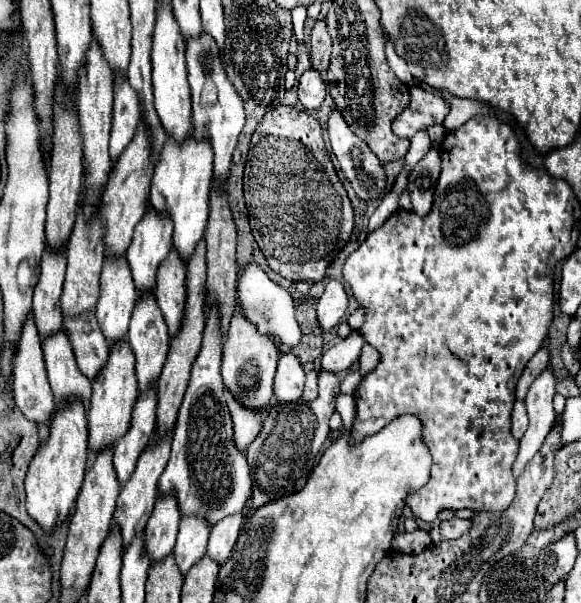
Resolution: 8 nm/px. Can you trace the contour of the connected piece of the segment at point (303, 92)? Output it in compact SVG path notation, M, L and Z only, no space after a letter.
M307 69L297 83L297 93L305 109L317 109L327 95L327 83L321 79L319 71Z

